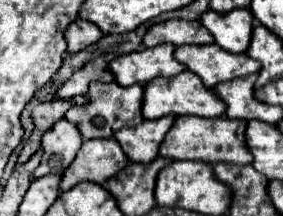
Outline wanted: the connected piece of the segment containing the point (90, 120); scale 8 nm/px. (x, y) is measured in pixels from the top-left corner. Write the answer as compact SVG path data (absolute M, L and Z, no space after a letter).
M92 82L90 88L88 88L88 102L84 106L70 108L70 112L66 112L64 118L78 126L84 140L110 138L120 128L138 126L144 120L142 118L142 86L138 84L138 86L122 88L116 82L110 82L110 84Z

